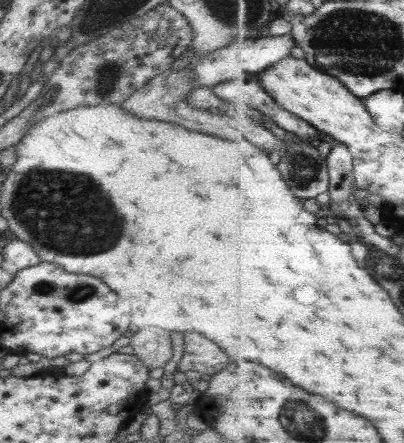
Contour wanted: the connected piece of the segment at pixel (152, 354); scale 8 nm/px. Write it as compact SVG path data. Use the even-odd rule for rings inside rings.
M140 328L130 338L134 353L151 369L164 367L172 357L170 330Z

